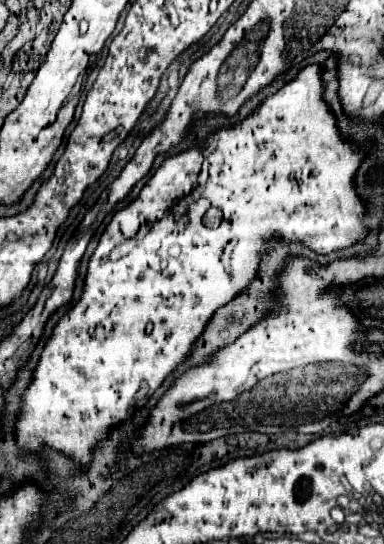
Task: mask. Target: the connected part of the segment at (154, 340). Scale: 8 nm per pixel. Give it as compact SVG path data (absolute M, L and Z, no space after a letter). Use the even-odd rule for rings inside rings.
M306 66L306 68L302 68L302 72L300 72L300 76L296 80L292 80L282 90L278 90L276 94L266 98L264 104L260 108L256 108L252 116L248 116L246 120L242 120L242 122L238 122L238 124L234 124L230 128L224 128L220 134L216 134L212 140L208 140L206 150L208 150L208 154L212 154L210 156L210 176L208 176L208 182L206 182L206 190L200 194L200 198L196 202L188 202L188 206L184 210L176 210L174 208L176 202L180 202L182 198L190 196L196 190L198 176L202 172L204 152L202 150L188 150L184 154L168 158L156 170L156 174L150 178L150 182L146 182L146 186L142 188L140 196L134 202L130 202L126 208L118 210L114 214L114 218L110 220L110 224L106 226L106 230L102 232L98 248L96 248L96 252L92 254L92 258L88 262L88 274L86 274L86 280L84 280L82 298L56 324L54 334L46 342L46 346L42 350L42 358L40 358L36 370L34 370L34 380L32 380L32 384L28 386L28 390L22 396L22 412L20 412L18 428L16 428L20 448L38 450L40 446L52 446L58 452L64 452L68 458L74 458L80 464L88 464L90 462L90 448L98 440L102 440L106 436L106 430L112 424L118 424L118 422L122 422L124 418L130 416L130 410L136 406L136 392L138 390L150 390L150 394L152 394L162 384L162 380L180 362L186 360L186 356L190 354L192 342L202 334L202 330L206 328L206 324L212 318L212 314L220 306L228 304L236 294L246 290L248 280L256 274L262 250L268 248L264 244L264 240L270 238L272 234L280 234L288 242L304 242L306 246L310 246L318 254L328 254L332 250L350 246L350 244L354 244L356 240L362 240L368 234L364 224L362 224L362 220L366 216L366 208L364 208L362 200L354 194L354 188L352 188L352 176L356 174L356 168L358 168L358 164L362 160L362 154L358 154L354 148L350 148L348 144L344 144L340 140L338 128L336 128L336 118L330 114L330 110L322 102L322 82L320 82L320 68L318 66ZM208 208L218 208L222 212L222 220L220 220L220 224L216 228L210 228L210 226L206 226L202 222L202 216L206 214ZM230 238L236 238L238 246L230 254L230 266L224 268L224 264L220 262L220 256L222 256L224 246L230 242Z

